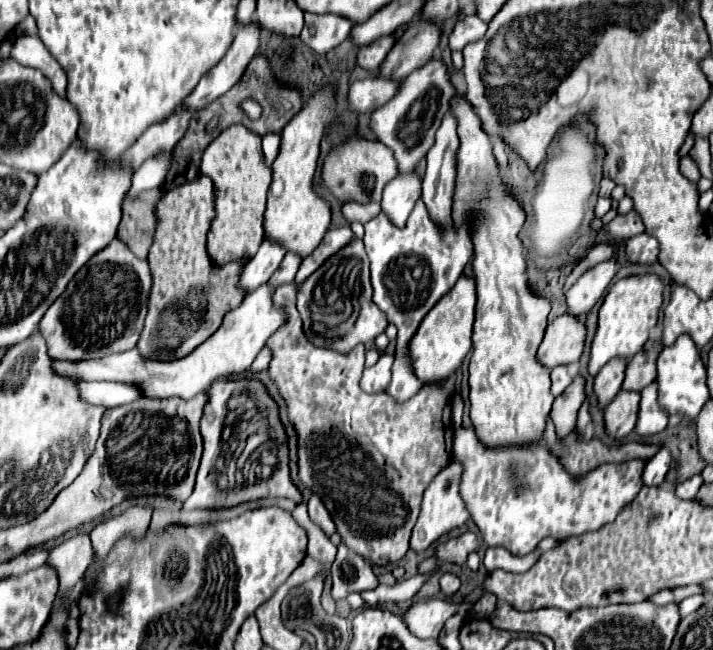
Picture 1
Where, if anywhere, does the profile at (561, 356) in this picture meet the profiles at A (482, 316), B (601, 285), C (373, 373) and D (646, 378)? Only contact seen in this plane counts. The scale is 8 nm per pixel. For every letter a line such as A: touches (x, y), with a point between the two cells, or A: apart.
A: touches (538, 348)
B: touches (575, 316)
C: apart
D: apart

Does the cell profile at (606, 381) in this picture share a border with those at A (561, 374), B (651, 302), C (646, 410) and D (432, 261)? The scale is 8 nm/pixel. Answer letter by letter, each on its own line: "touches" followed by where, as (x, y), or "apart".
A: apart
B: touches (608, 362)
C: apart
D: apart

